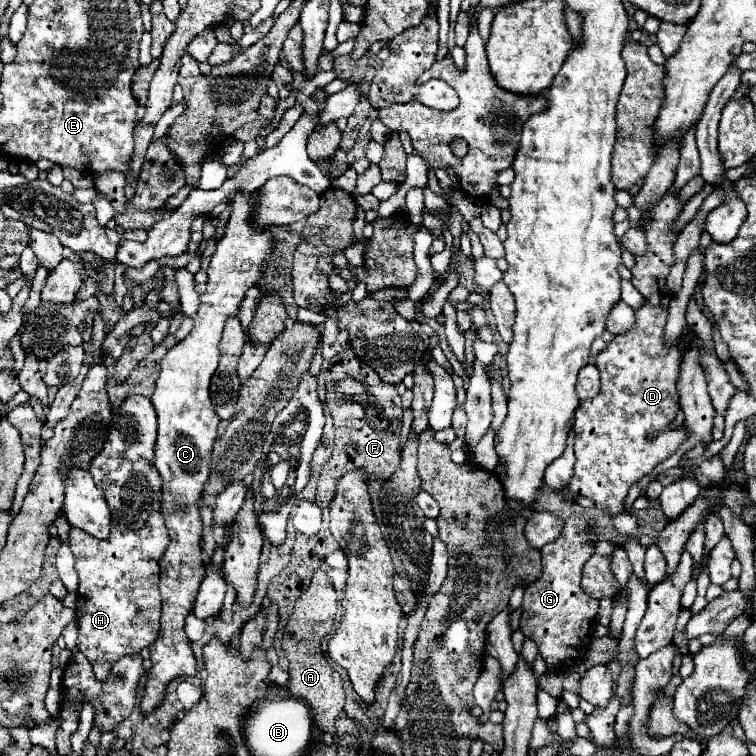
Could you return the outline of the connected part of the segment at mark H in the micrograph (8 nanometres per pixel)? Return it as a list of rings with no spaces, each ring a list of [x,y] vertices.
[[[131,395],[127,397],[121,407],[113,409],[111,411],[111,429],[109,429],[109,437],[103,445],[103,449],[93,457],[91,465],[89,465],[89,473],[95,481],[95,485],[103,491],[105,499],[107,499],[107,505],[111,509],[111,535],[109,539],[95,539],[91,535],[87,535],[85,531],[81,531],[79,527],[71,527],[69,531],[69,547],[75,555],[75,569],[79,573],[79,589],[77,589],[77,625],[79,625],[79,637],[77,637],[77,649],[91,661],[93,665],[93,673],[99,681],[103,681],[113,663],[117,659],[121,659],[123,655],[131,655],[131,653],[139,653],[143,647],[149,647],[157,637],[159,637],[159,615],[161,615],[161,597],[159,597],[159,579],[161,579],[161,569],[159,569],[159,559],[163,555],[163,551],[167,549],[167,543],[169,543],[169,535],[167,535],[167,527],[163,523],[163,515],[161,515],[161,475],[157,473],[155,465],[153,465],[153,459],[155,459],[155,441],[157,441],[157,415],[155,415],[155,407],[151,403],[149,397],[143,397],[143,395]]]

